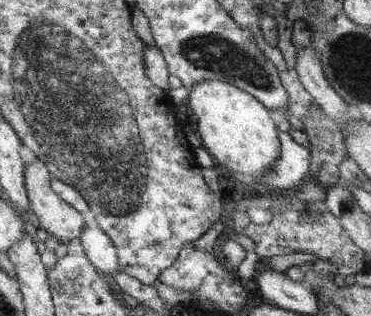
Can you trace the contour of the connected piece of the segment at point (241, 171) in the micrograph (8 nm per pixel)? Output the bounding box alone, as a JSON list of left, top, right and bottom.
[185,79,282,185]

